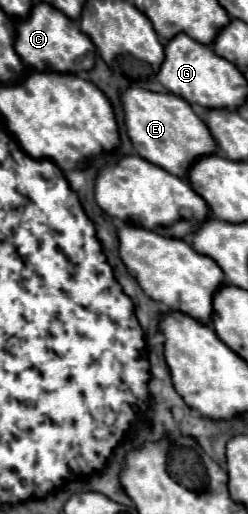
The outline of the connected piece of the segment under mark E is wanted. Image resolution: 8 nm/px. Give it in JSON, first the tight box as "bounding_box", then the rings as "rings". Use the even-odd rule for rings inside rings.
{"bounding_box":[122,85,218,177],"rings":[[[134,85],[122,91],[122,103],[126,113],[126,129],[134,149],[140,157],[166,169],[168,173],[186,177],[186,169],[190,169],[190,161],[194,161],[194,157],[218,151],[214,141],[210,141],[210,133],[206,133],[206,125],[202,125],[202,119],[182,97],[172,93],[154,93]]]}

